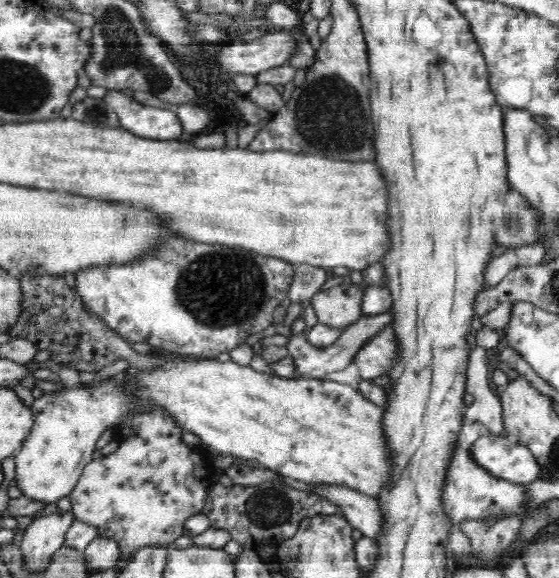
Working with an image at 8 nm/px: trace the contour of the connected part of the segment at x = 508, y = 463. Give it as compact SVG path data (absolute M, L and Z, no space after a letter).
M491 433L478 438L470 452L480 468L505 482L526 486L542 474L542 467L526 446L500 435Z

